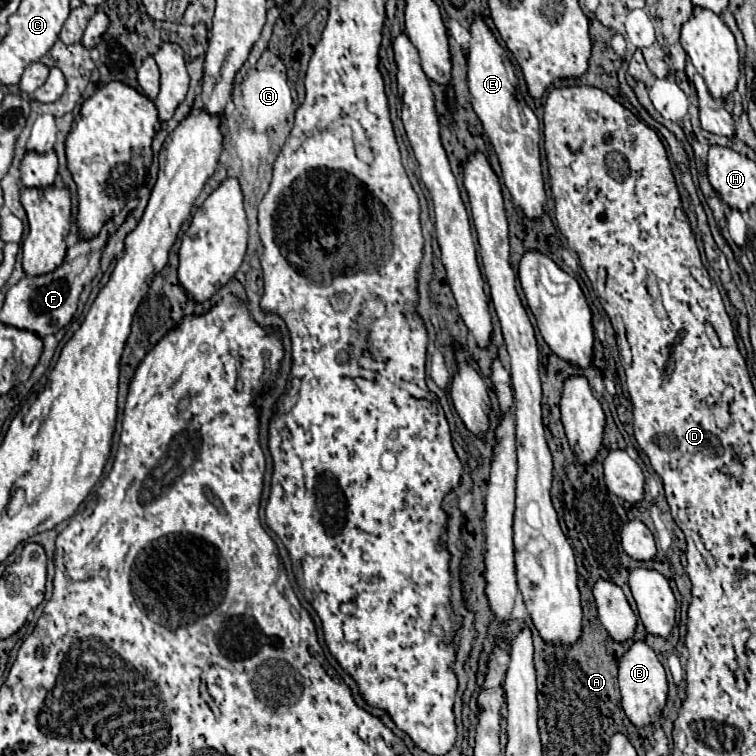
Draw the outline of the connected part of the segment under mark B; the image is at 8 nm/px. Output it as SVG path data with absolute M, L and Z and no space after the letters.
M633 642L627 654L619 660L619 688L621 688L623 710L633 726L645 728L661 716L669 692L665 668L645 642Z

